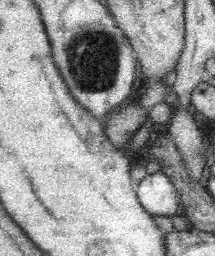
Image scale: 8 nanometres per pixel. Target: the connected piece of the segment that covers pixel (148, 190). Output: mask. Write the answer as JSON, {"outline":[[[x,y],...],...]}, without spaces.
{"outline":[[[165,173],[151,174],[137,187],[142,204],[153,216],[184,215],[180,189]]]}

